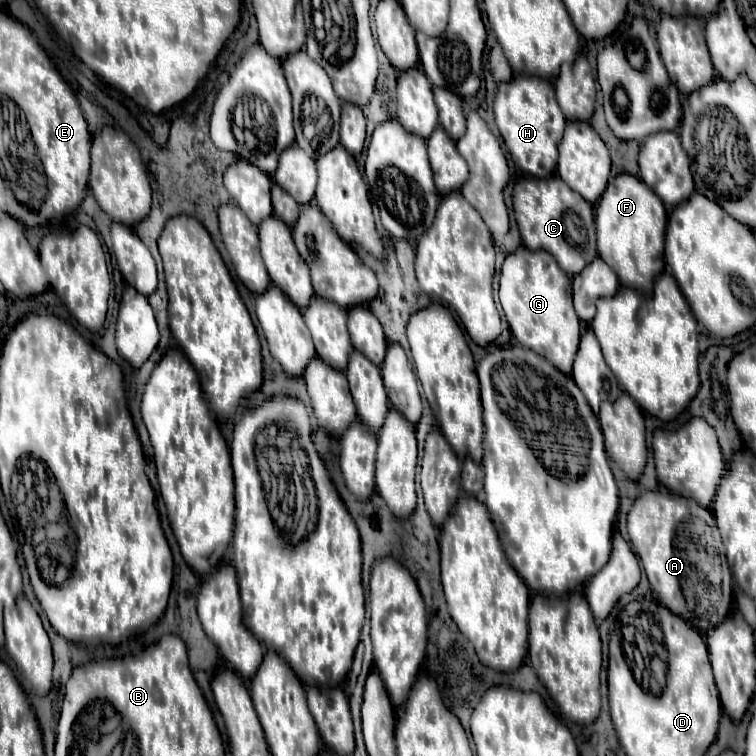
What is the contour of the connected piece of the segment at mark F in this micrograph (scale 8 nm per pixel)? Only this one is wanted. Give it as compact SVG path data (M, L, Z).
M619 173L609 179L595 209L597 249L625 287L633 287L645 295L651 293L653 279L665 269L665 225L667 211L661 205L661 199L651 189L645 189L645 183L639 177Z

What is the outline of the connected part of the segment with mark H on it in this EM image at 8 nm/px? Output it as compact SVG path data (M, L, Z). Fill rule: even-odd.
M513 77L497 87L495 97L495 123L499 133L515 161L515 165L539 179L555 173L557 167L557 143L563 137L565 115L555 101L551 81L541 81L541 77Z

